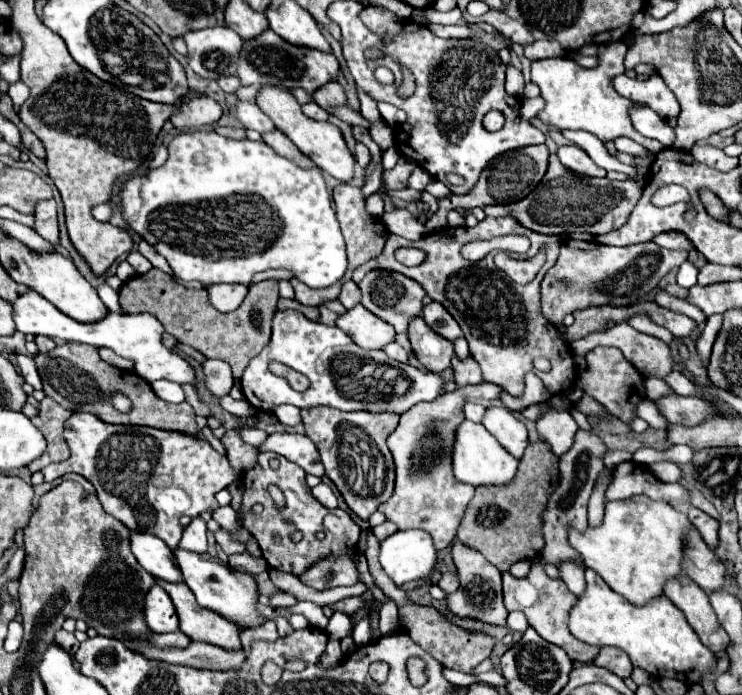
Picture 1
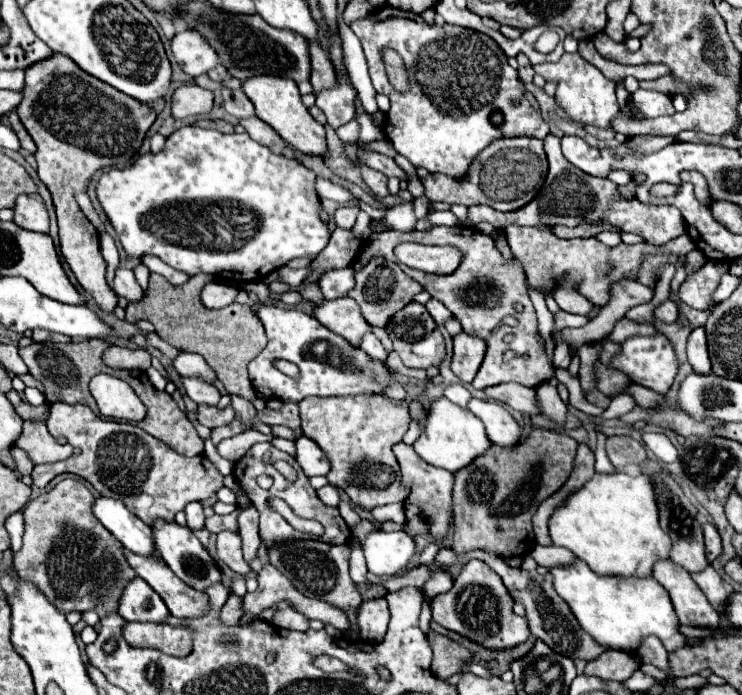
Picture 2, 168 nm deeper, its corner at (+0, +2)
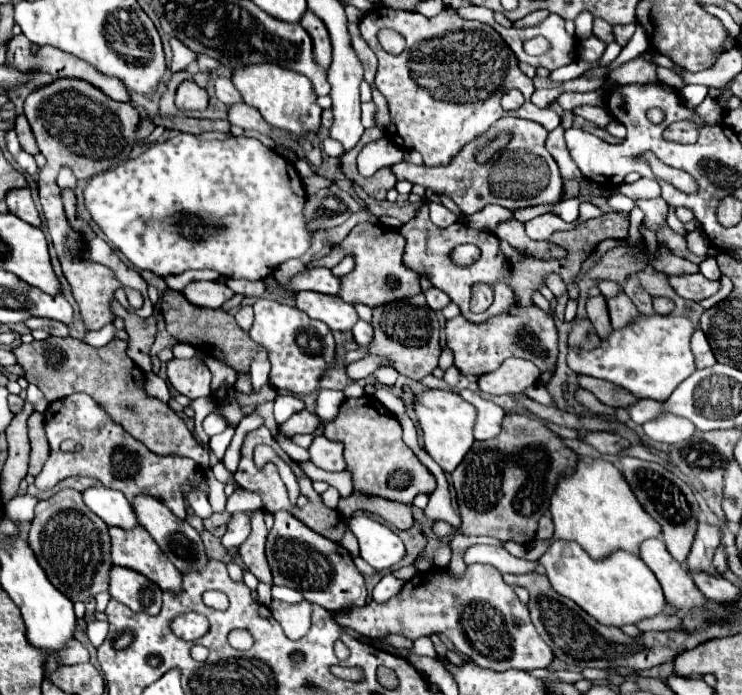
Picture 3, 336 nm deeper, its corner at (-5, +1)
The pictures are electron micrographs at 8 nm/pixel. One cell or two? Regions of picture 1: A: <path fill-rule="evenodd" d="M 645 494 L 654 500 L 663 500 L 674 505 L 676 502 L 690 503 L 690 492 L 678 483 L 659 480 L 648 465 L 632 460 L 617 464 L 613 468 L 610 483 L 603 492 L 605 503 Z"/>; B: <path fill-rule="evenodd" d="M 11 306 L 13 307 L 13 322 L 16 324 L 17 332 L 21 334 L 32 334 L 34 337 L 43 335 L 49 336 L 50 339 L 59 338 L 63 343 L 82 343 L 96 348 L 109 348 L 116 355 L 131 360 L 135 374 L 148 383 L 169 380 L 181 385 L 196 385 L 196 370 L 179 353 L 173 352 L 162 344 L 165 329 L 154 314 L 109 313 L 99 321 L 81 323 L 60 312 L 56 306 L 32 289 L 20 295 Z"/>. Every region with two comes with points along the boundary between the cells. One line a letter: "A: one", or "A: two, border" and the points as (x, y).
A: one
B: one

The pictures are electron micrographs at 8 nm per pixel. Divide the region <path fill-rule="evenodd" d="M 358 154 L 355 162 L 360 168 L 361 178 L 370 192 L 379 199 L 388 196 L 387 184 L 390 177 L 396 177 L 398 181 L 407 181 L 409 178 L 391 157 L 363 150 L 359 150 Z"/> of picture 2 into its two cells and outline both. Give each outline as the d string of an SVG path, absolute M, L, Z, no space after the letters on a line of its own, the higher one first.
M359 150L358 152L361 158L361 162L366 164L368 167L382 172L385 174L388 179L390 177L398 178L398 181L407 181L408 174L398 166L395 160L391 157L379 154L377 152L363 151Z
M357 157L355 162L360 168L361 178L363 178L364 183L370 188L370 192L379 199L388 196L388 177L386 177L385 174L382 174L382 172L376 171L366 164L363 164L360 157Z

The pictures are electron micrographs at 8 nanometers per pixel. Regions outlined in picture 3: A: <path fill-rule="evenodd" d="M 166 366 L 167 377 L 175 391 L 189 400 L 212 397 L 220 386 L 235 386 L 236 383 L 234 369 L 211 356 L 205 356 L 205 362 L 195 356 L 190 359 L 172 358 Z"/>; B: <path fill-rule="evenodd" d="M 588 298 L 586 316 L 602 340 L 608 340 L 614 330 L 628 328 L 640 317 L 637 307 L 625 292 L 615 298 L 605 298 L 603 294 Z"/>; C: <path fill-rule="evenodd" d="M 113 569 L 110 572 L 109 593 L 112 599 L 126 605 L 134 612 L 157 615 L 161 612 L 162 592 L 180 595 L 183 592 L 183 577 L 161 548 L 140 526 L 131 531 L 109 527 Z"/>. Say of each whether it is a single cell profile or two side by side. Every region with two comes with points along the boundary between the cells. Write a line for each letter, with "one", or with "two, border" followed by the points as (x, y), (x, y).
A: two, border (204, 362), (211, 373), (210, 391), (212, 393)
B: two, border (607, 298), (608, 317), (614, 329)
C: two, border (114, 565), (117, 564), (140, 572), (156, 584), (161, 592)

